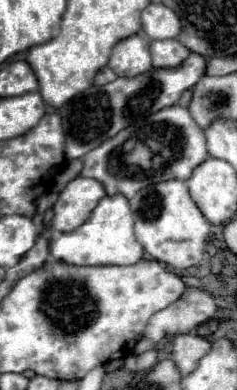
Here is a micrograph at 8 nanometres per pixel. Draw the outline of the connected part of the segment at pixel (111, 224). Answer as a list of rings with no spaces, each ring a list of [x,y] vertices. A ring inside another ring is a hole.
[[[106,195],[92,211],[90,219],[70,231],[60,233],[50,243],[50,253],[56,261],[70,265],[132,265],[144,257],[144,249],[134,237],[134,217],[128,199],[122,195]]]

